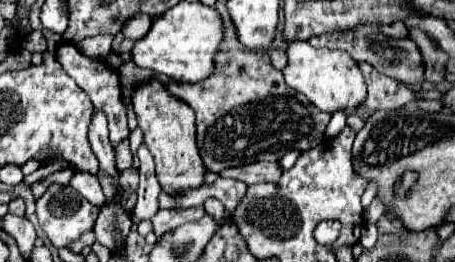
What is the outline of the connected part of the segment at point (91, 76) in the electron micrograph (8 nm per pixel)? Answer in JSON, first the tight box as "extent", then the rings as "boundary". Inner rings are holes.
{"extent":[56,42,129,146],"boundary":[[[66,42],[58,48],[56,56],[58,56],[58,62],[64,66],[64,70],[76,80],[76,84],[82,86],[88,92],[94,106],[104,112],[108,120],[110,142],[114,146],[118,146],[129,134],[127,113],[122,103],[118,71],[109,68],[102,60],[94,60],[94,58],[84,56],[82,52],[78,52],[78,48],[74,48],[74,44],[66,44]]]}

